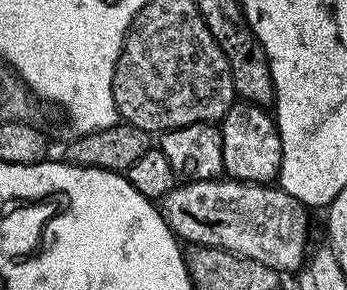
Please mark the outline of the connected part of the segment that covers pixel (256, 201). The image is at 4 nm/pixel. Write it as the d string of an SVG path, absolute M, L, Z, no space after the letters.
M228 178L191 180L178 183L177 187L171 189L164 200L160 201L159 207L165 221L173 229L173 235L184 241L186 245L202 244L227 250L235 253L236 256L263 262L263 266L271 266L279 274L296 273L306 259L305 243L309 240L310 213L304 204L291 198L291 194L287 194L279 186L248 184L242 180Z

